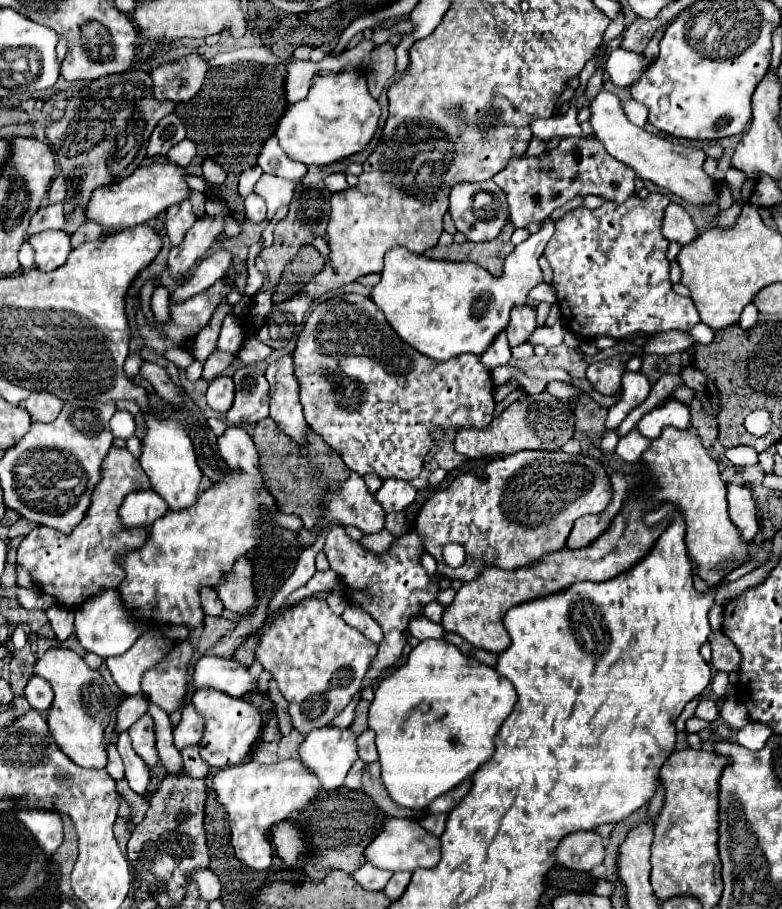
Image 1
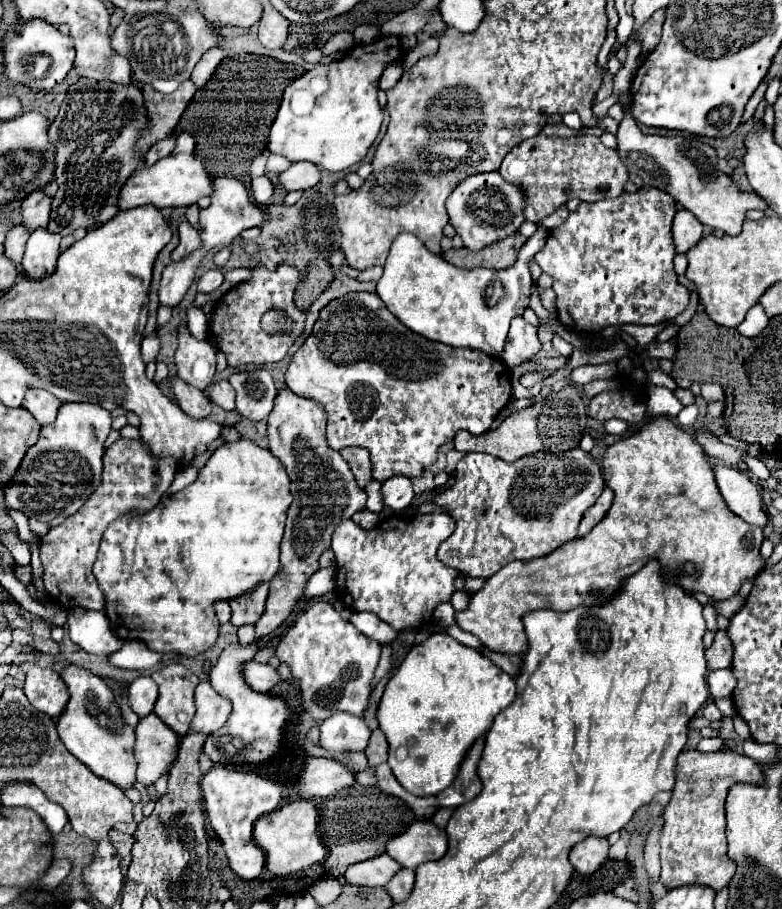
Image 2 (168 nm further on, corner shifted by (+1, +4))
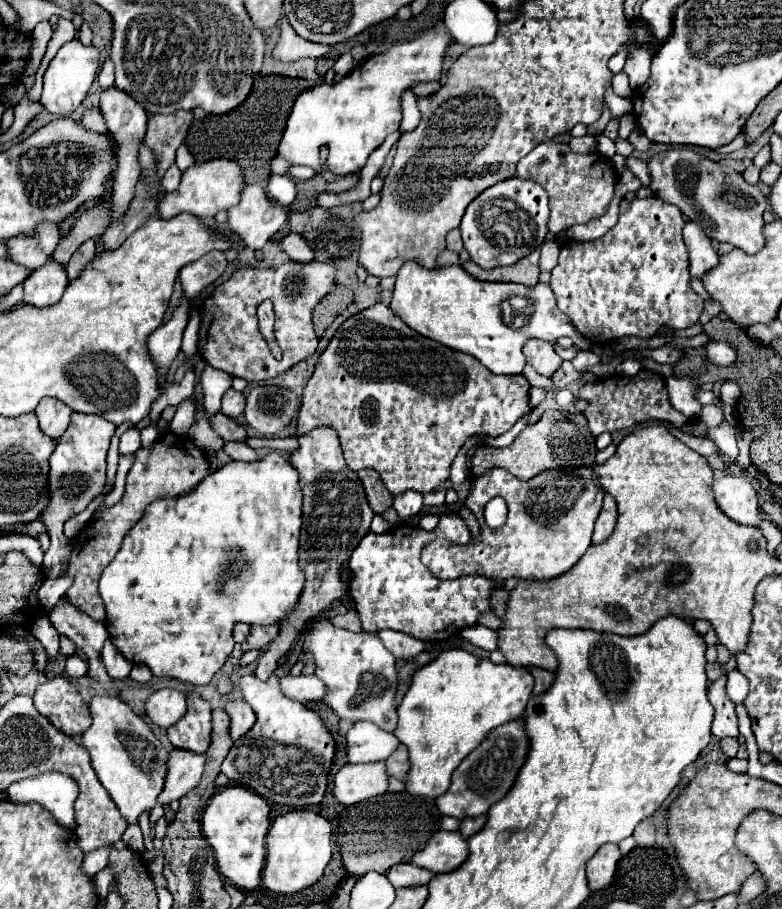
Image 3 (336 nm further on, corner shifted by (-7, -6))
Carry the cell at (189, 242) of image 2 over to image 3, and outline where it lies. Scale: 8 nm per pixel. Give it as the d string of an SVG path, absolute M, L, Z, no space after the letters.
M219 250L207 252L199 260L183 266L179 272L179 278L181 278L185 296L187 298L197 296L203 288L215 282L225 272L225 268L227 268L227 260L225 260L225 254Z

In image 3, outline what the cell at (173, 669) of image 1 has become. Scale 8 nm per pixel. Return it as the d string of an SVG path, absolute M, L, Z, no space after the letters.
M189 692L185 716L167 728L167 736L175 748L203 754L211 736L211 704Z

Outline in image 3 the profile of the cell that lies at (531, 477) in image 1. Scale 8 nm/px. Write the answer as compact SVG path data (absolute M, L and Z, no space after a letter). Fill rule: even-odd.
M593 466L553 468L537 474L533 480L517 480L503 468L489 468L483 476L473 478L473 486L465 500L465 506L479 520L481 536L463 545L437 538L423 548L421 560L443 580L469 574L485 576L497 584L509 578L555 578L567 572L591 546L591 532L601 512L603 494ZM495 496L501 496L509 508L507 522L497 530L489 528L483 520L483 508Z

